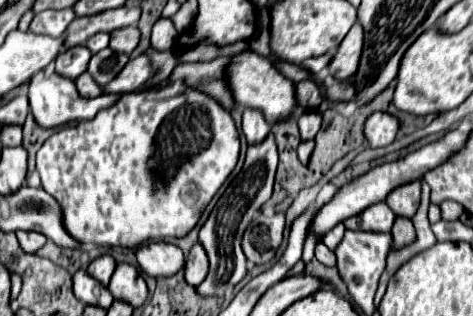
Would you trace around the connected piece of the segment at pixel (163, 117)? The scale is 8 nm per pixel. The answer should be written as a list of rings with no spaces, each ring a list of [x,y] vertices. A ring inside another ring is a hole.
[[[172,82],[172,84],[166,84],[164,88],[128,92],[124,96],[120,96],[116,100],[116,104],[112,104],[110,108],[102,108],[92,120],[84,120],[84,122],[78,122],[74,126],[66,126],[62,130],[54,132],[42,144],[42,148],[36,152],[36,168],[42,178],[42,188],[50,196],[54,196],[58,200],[58,204],[62,206],[64,226],[74,240],[78,240],[82,244],[96,242],[102,246],[134,248],[134,246],[140,246],[142,242],[150,242],[150,240],[156,242],[156,240],[186,236],[200,220],[202,210],[208,206],[212,196],[218,192],[218,188],[224,184],[228,174],[234,170],[234,166],[238,162],[238,154],[240,154],[240,136],[238,136],[238,130],[236,130],[236,124],[234,124],[230,112],[224,110],[212,96],[208,96],[200,90],[194,90],[194,88],[186,86],[184,82]]]

